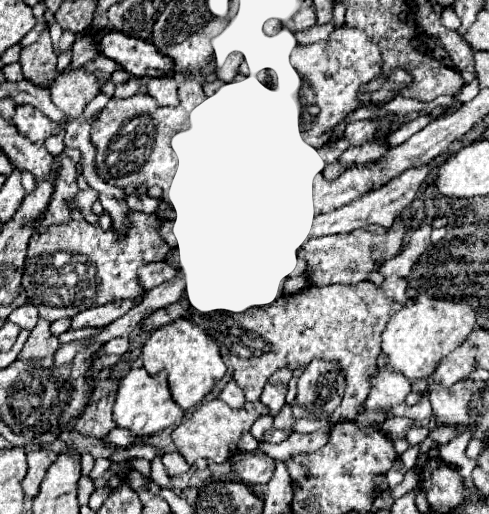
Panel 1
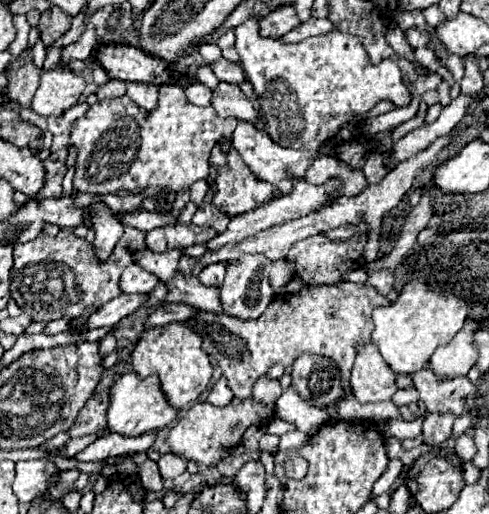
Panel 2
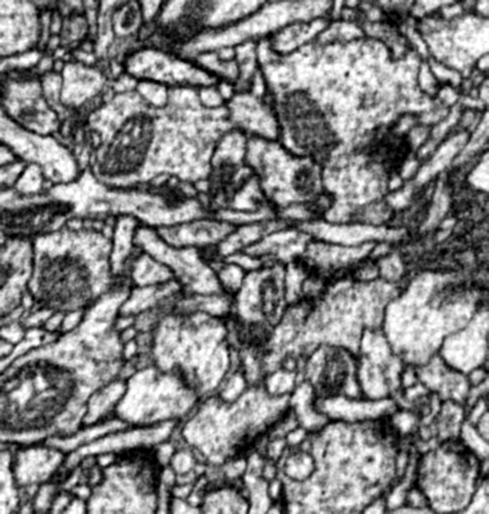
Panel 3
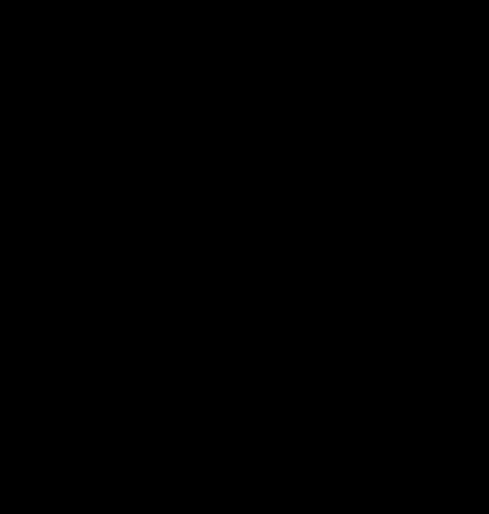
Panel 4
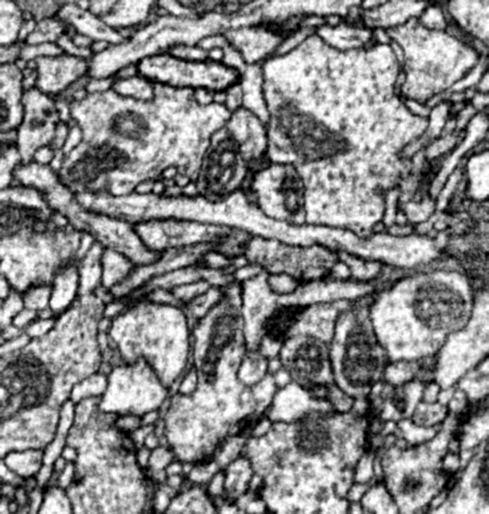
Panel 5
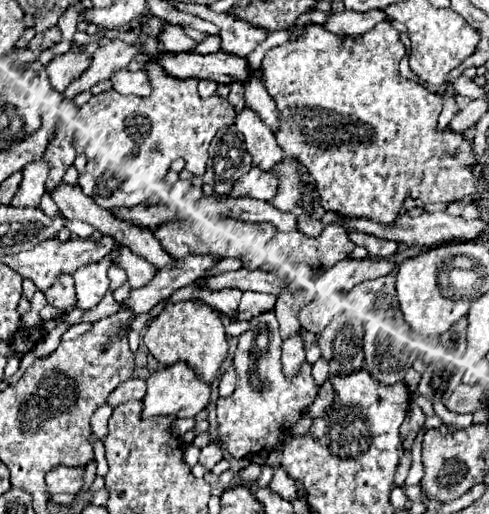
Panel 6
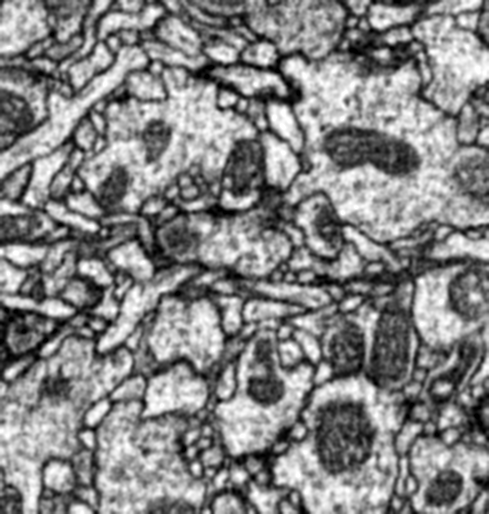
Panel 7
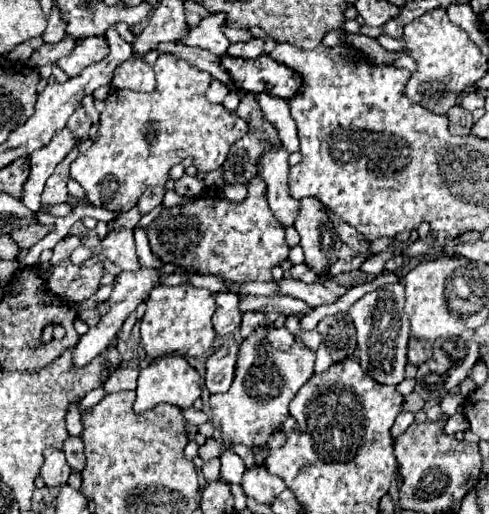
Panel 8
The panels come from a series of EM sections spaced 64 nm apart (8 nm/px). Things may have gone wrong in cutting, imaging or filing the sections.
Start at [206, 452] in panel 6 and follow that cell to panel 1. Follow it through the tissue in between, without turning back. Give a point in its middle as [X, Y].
[176, 465]

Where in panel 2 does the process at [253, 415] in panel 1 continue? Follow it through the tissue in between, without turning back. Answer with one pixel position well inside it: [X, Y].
[206, 434]

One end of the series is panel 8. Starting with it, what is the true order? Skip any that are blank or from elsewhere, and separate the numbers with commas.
8, 7, 6, 5, 3, 2, 1

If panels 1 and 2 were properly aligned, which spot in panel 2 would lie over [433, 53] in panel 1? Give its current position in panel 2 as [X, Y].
[415, 52]

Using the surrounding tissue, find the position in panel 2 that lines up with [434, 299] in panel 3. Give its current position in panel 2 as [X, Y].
[427, 302]

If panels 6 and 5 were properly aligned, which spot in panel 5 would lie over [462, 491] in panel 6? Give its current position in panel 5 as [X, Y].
[417, 504]

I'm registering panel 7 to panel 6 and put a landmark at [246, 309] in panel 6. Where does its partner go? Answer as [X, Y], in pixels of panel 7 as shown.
[247, 313]

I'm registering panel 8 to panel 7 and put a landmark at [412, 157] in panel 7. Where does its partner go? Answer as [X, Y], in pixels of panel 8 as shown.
[404, 152]

